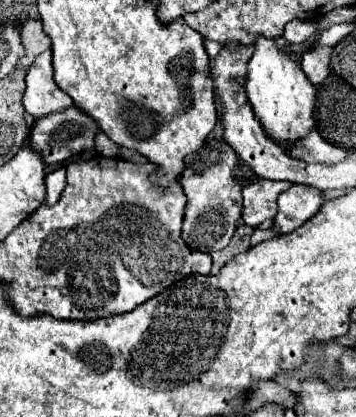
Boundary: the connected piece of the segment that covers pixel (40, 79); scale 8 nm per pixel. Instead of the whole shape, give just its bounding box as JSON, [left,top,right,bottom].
[24,51,74,119]

